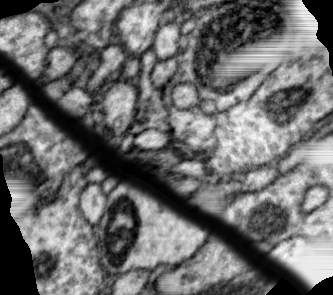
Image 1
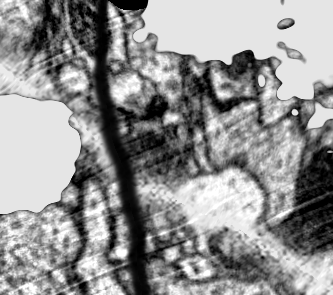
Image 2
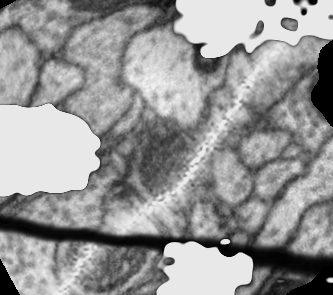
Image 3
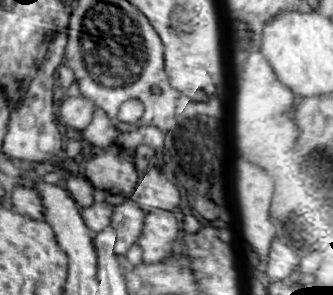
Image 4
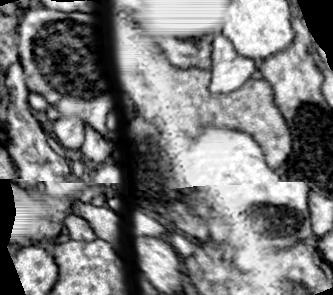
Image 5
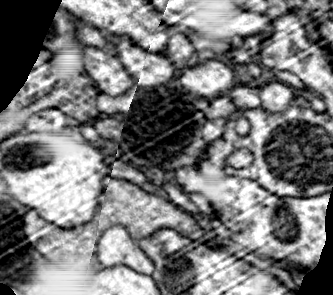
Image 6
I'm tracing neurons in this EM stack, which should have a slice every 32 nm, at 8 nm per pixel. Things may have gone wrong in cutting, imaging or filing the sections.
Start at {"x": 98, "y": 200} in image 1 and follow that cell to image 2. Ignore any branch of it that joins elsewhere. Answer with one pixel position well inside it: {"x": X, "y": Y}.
{"x": 195, "y": 268}

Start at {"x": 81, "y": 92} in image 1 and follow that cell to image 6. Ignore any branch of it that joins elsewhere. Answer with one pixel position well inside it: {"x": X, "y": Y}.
{"x": 178, "y": 48}

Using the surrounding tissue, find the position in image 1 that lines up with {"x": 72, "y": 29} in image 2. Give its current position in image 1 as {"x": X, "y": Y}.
{"x": 209, "y": 20}

